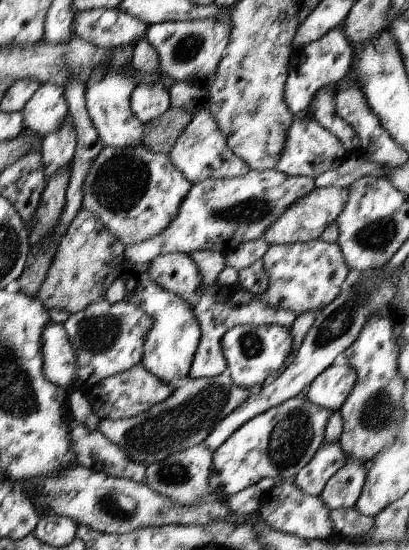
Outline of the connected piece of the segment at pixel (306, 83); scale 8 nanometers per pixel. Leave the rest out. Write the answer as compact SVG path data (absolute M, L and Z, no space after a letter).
M345 21L327 31L317 41L292 51L285 82L285 101L295 117L305 114L317 91L329 83L336 84L350 72L353 57L351 41L343 33Z

